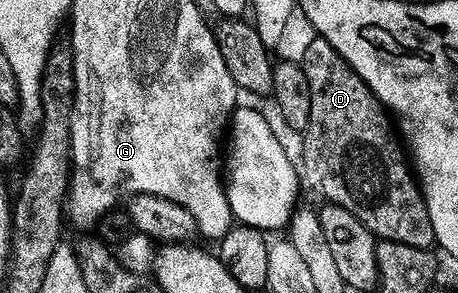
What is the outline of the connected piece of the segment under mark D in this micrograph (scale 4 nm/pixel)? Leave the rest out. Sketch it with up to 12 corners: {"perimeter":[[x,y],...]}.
{"perimeter":[[324,37],[301,64],[306,184],[436,244],[388,110]]}

